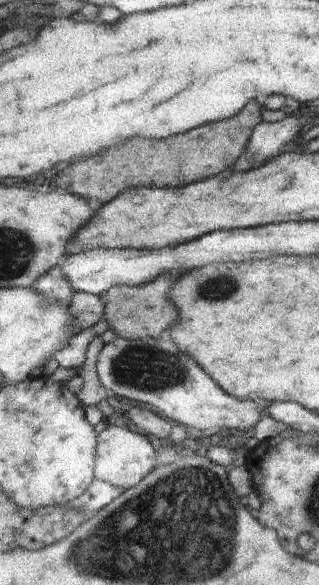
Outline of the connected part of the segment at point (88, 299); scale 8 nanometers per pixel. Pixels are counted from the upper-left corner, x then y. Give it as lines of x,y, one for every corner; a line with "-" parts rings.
78,290
69,312
71,320
75,321
75,330
79,333
105,319
106,303
103,296

